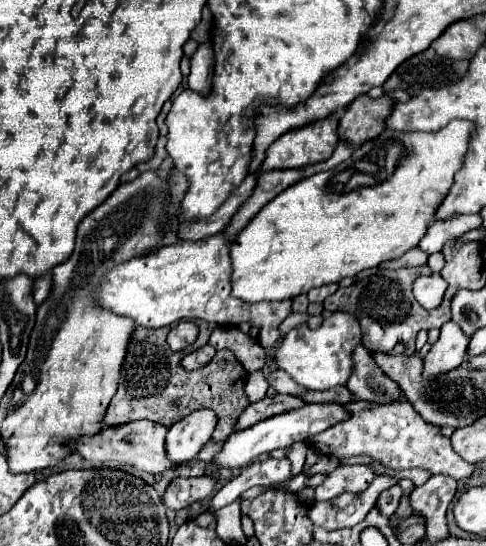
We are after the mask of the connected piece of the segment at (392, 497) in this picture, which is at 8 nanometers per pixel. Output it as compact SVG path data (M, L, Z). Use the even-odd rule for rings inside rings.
M394 485L390 491L384 491L384 493L378 497L378 503L376 503L378 511L380 511L384 517L390 517L390 515L396 511L396 507L398 507L400 497L402 497L402 491L400 491L398 485Z

